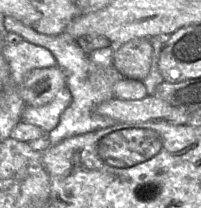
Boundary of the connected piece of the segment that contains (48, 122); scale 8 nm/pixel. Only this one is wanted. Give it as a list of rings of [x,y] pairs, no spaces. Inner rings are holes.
[[[65,87],[48,104],[38,107],[26,106],[21,121],[33,124],[45,133],[49,133],[57,126],[61,114],[70,105],[71,100],[70,90]]]

